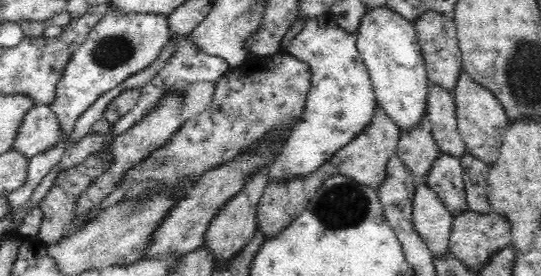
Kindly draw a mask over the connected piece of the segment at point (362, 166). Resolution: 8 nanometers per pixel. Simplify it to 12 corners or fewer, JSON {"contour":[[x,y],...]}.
{"contour":[[378,104],[336,151],[338,174],[373,189],[384,181],[401,129]]}

